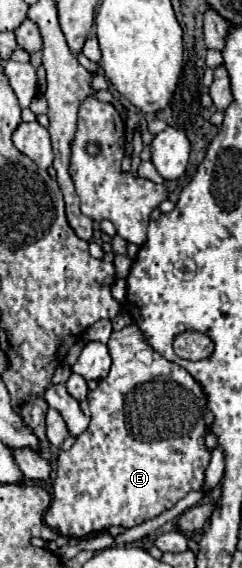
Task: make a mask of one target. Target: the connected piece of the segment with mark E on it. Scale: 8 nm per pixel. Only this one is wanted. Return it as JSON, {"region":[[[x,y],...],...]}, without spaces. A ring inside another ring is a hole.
{"region":[[[126,325],[124,329],[114,331],[106,345],[112,357],[110,373],[106,379],[98,381],[98,387],[94,391],[88,393],[88,403],[92,411],[88,429],[80,437],[76,437],[70,451],[58,453],[54,499],[48,507],[48,513],[44,515],[44,521],[52,529],[56,529],[60,535],[76,539],[96,535],[110,525],[120,525],[128,529],[160,515],[166,509],[172,509],[176,501],[202,487],[204,471],[210,463],[210,451],[204,445],[206,395],[202,387],[194,381],[194,377],[184,367],[156,353],[142,339],[142,333],[140,329],[136,329],[136,325]],[[148,407],[156,413],[156,419],[152,417],[152,423],[158,423],[158,435],[154,439],[142,441],[140,431],[144,421],[140,421],[140,415]]]}

